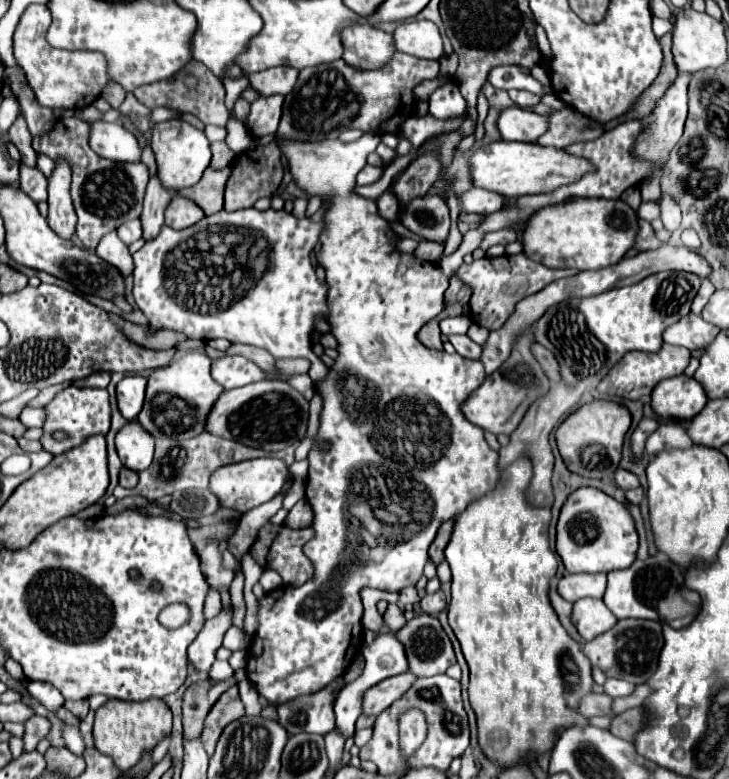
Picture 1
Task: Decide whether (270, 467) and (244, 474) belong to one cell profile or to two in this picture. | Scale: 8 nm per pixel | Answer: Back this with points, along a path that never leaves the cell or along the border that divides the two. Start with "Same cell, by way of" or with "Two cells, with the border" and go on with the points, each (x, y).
Same cell, by way of (257, 470)

